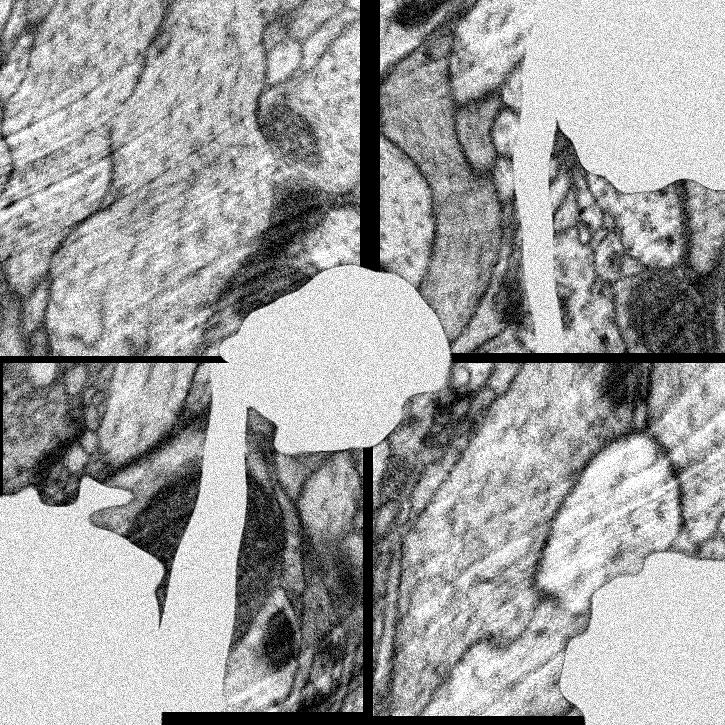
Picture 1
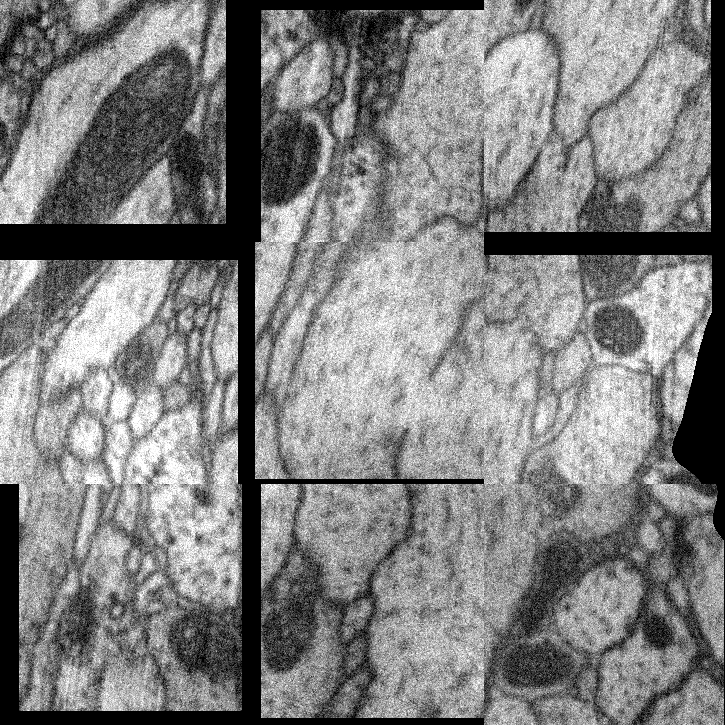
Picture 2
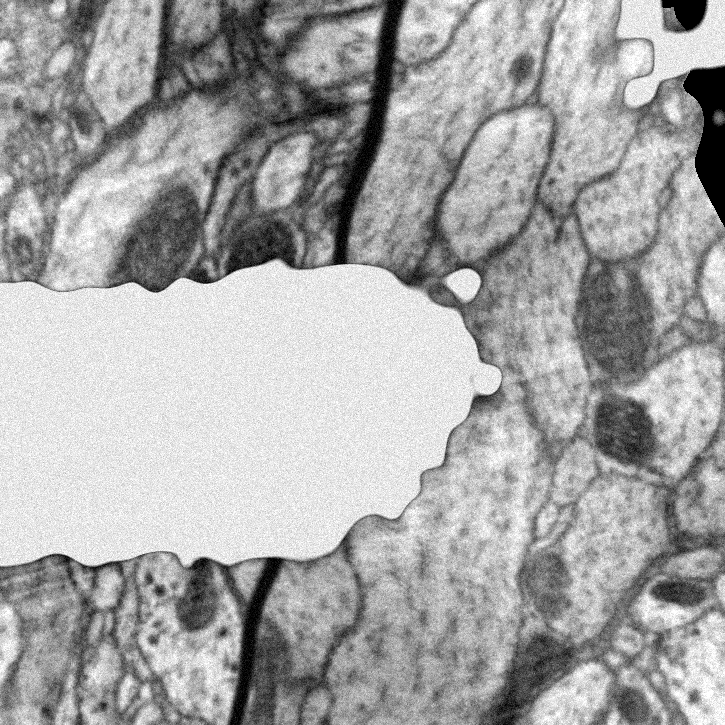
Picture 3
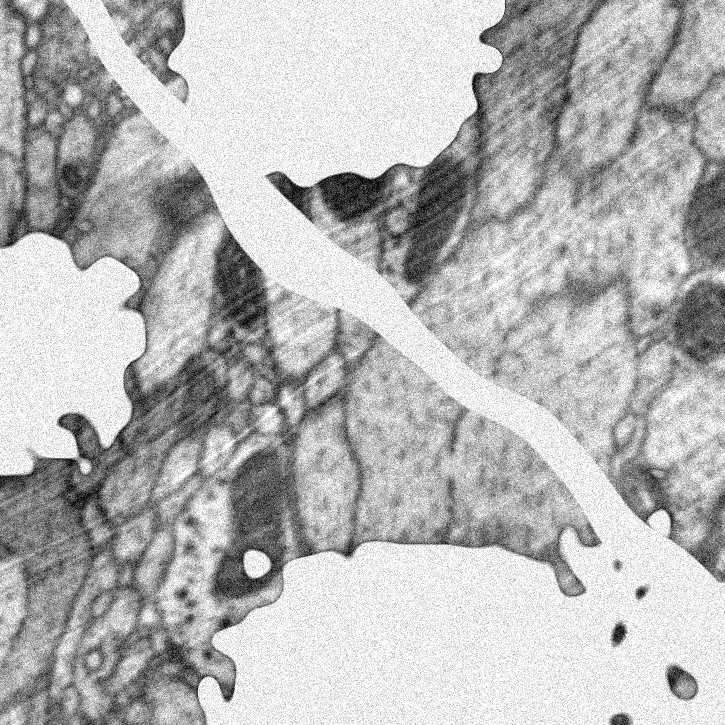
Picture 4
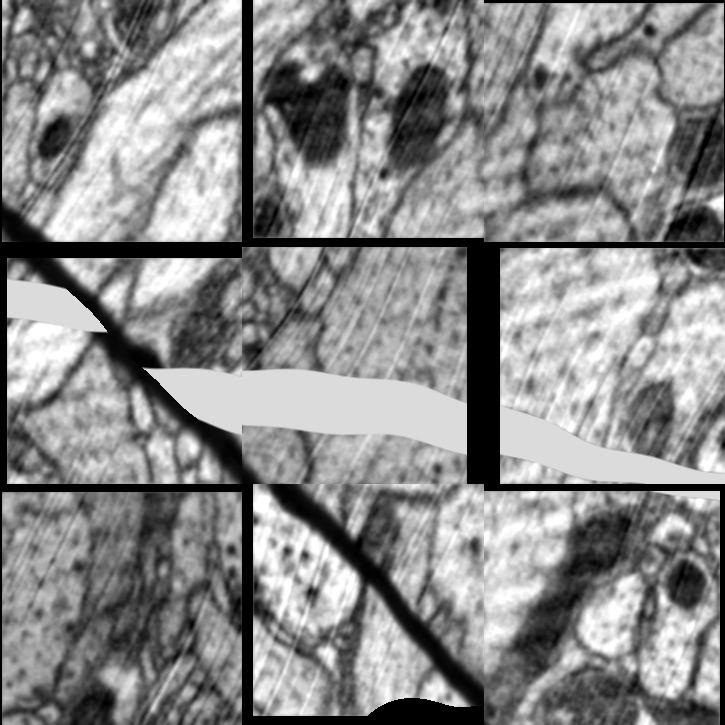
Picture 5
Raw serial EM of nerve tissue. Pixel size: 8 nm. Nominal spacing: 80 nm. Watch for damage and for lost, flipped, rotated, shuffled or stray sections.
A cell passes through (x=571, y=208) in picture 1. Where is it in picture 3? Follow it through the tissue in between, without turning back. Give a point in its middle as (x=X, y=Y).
(x=126, y=613)

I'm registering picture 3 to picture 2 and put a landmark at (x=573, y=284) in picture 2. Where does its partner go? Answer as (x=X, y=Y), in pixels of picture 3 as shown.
(x=572, y=376)

